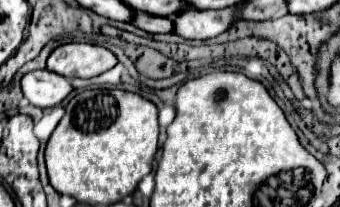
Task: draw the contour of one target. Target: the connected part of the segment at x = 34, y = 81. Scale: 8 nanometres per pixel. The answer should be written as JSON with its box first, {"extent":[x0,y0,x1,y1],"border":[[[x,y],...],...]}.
{"extent":[22,69,72,107],"border":[[[42,69],[30,71],[22,77],[22,91],[24,97],[36,107],[56,107],[70,95],[72,85],[70,79]]]}

